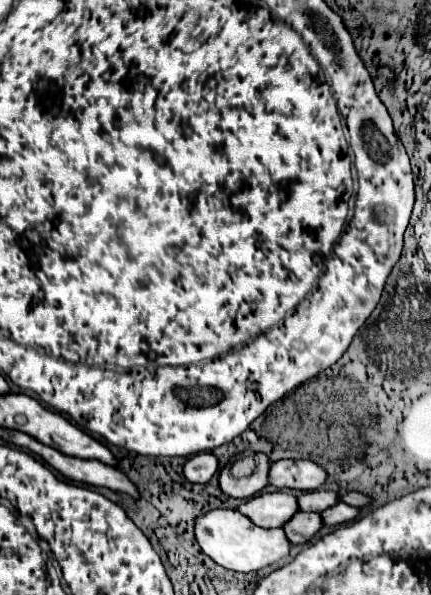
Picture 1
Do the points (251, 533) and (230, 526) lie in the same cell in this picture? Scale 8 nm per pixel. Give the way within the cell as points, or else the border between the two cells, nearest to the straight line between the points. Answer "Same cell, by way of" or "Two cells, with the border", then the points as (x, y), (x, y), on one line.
Same cell, by way of (241, 530)

